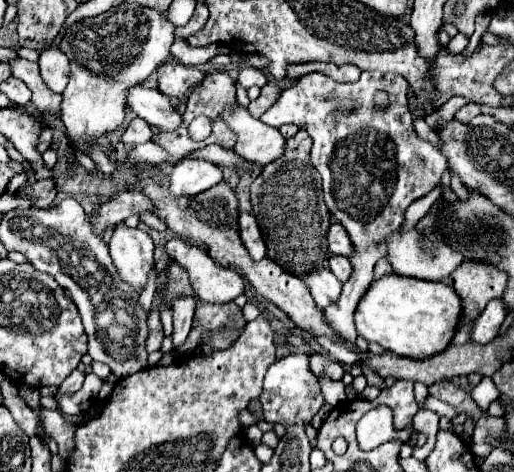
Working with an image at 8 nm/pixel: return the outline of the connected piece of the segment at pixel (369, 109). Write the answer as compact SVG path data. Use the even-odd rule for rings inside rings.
M362 71L356 83L339 83L322 73L308 73L290 89L284 89L282 97L260 117L260 121L270 127L294 123L306 129L314 141L310 155L312 165L322 177L326 207L346 229L354 247L348 257L352 275L342 285L338 301L324 307L322 313L336 337L354 345L354 311L372 283L376 261L386 257L386 237L400 229L406 207L434 189L448 169L446 159L434 145L418 139L408 107L408 81L402 75ZM376 91L388 93L388 105L384 109L374 103ZM342 101L356 101L360 109L346 115L338 113L334 107Z

